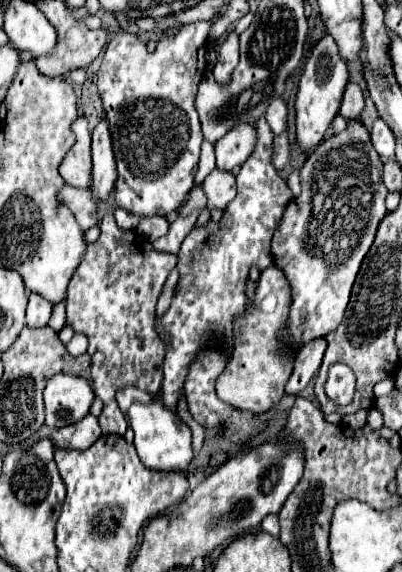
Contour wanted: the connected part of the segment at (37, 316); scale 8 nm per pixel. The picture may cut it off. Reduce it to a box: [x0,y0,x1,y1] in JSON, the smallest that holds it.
[27,293,53,329]

